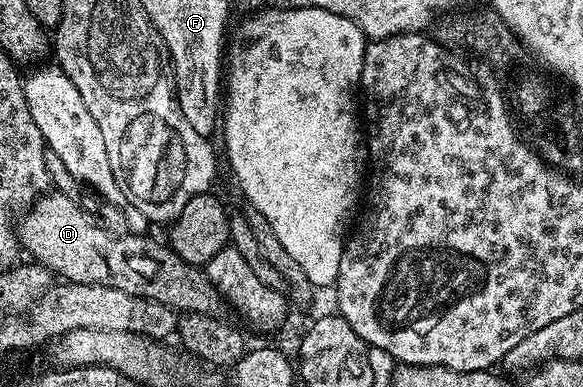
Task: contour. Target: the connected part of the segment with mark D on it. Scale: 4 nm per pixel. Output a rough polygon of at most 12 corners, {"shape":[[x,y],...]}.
{"shape":[[52,190],[22,248],[60,280],[218,316],[203,267]]}

